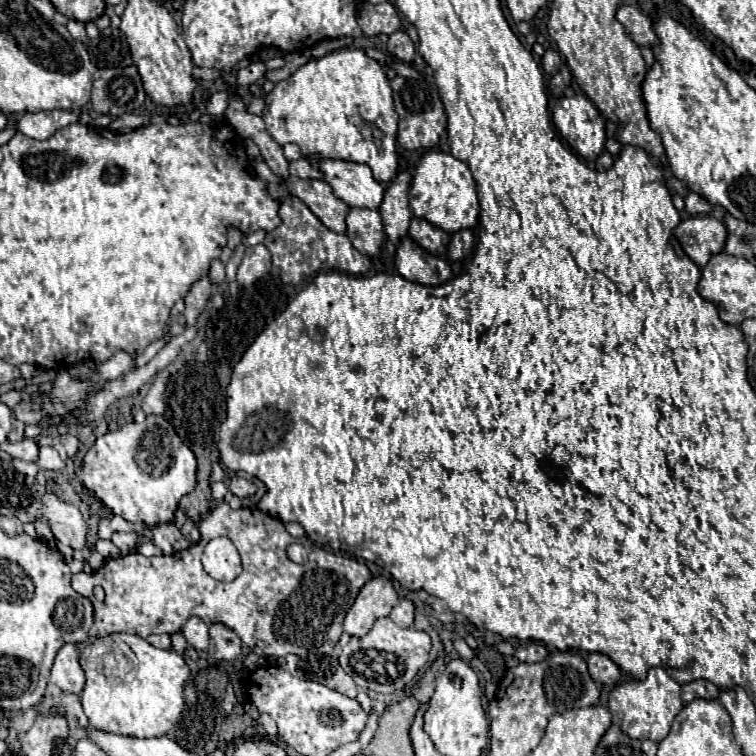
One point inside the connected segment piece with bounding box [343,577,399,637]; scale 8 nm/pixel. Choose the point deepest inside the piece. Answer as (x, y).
(377, 598)

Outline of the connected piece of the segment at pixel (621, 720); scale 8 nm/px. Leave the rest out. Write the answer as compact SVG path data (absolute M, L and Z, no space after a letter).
M663 667L649 669L647 679L643 681L627 681L613 687L609 695L609 711L613 715L613 723L623 729L631 739L651 739L661 741L667 737L675 715L681 711L681 687L675 679L667 675Z

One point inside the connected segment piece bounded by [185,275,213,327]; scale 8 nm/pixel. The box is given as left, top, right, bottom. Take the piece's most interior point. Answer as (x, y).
(199, 294)

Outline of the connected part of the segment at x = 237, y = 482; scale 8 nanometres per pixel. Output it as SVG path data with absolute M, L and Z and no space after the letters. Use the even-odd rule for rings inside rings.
M233 475L233 477L231 477L229 489L231 489L231 493L233 493L233 495L237 495L237 497L249 497L249 495L253 495L253 493L257 491L257 487L255 487L255 483L253 483L253 481L247 481L247 479L237 477L237 475Z

